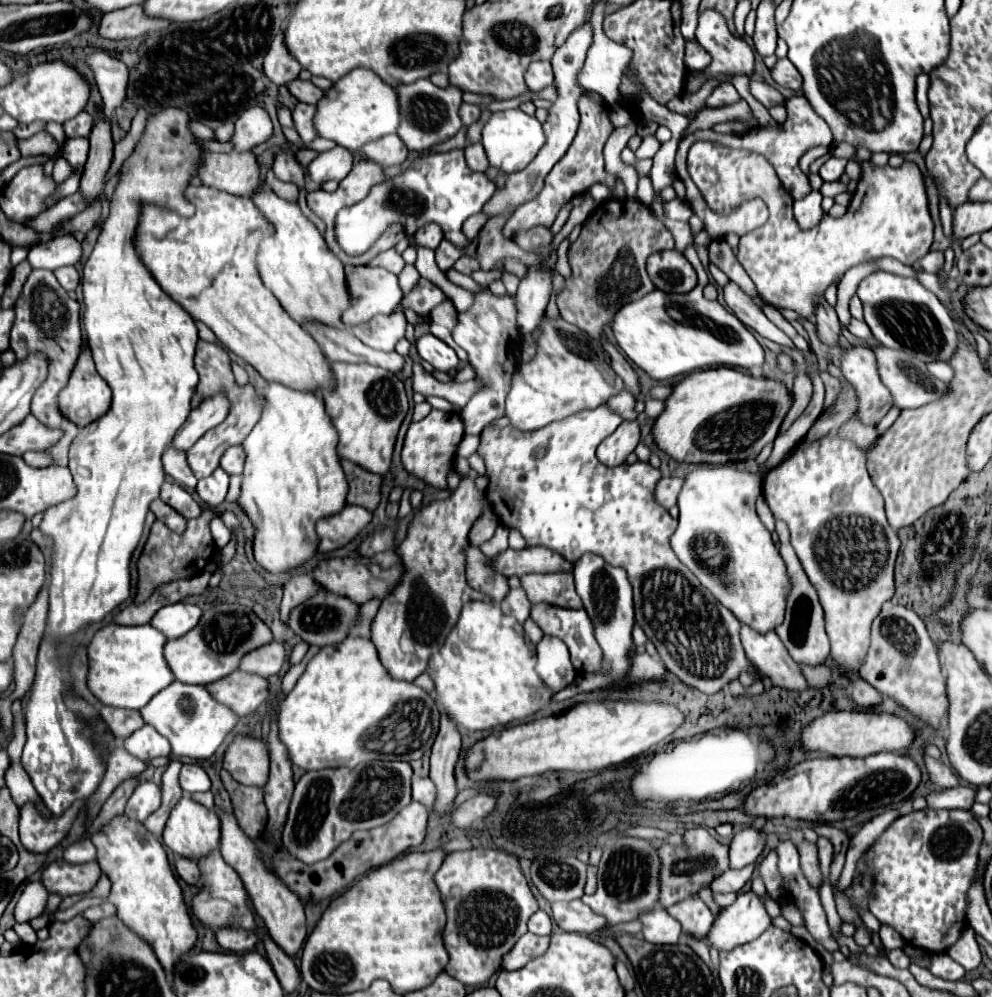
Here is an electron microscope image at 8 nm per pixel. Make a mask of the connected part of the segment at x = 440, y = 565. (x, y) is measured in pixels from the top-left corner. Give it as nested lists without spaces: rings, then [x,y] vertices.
[[[462,479],[450,499],[434,501],[432,505],[418,511],[406,539],[398,547],[406,573],[396,585],[396,591],[392,591],[382,601],[378,615],[372,621],[372,643],[376,645],[378,657],[386,671],[392,675],[392,679],[414,681],[418,675],[422,675],[426,671],[428,657],[432,655],[432,651],[438,651],[442,647],[448,631],[456,625],[462,605],[472,599],[486,599],[486,595],[468,587],[464,577],[464,547],[468,545],[468,531],[472,523],[480,517],[480,497],[482,495],[476,491],[474,481]]]

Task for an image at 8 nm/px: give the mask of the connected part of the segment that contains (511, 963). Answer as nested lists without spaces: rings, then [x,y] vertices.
[[[532,933],[522,935],[518,939],[518,943],[512,947],[512,951],[508,951],[508,955],[504,955],[500,969],[502,971],[516,971],[516,969],[524,967],[528,961],[542,955],[548,949],[548,943],[550,943],[550,937],[538,937]]]

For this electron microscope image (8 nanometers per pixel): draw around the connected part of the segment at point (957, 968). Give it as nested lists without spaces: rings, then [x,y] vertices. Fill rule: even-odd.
[[[940,953],[940,955],[932,955],[932,965],[930,971],[946,981],[962,981],[966,977],[966,969],[956,963],[948,953]]]

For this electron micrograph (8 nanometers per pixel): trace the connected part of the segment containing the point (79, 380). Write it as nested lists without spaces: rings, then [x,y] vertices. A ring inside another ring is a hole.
[[[88,347],[82,349],[58,403],[64,415],[80,429],[108,411],[110,387],[94,369],[94,359]]]

